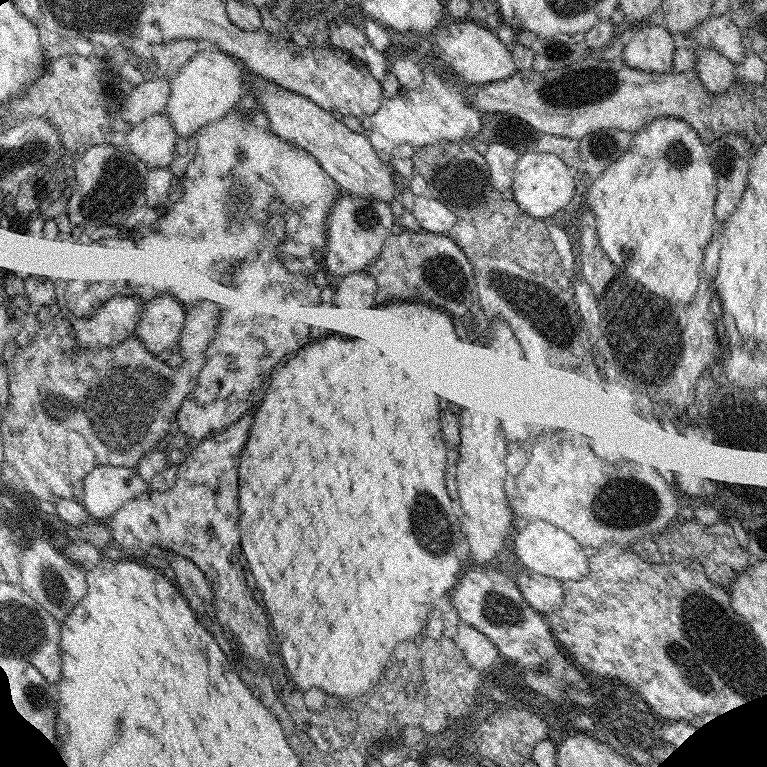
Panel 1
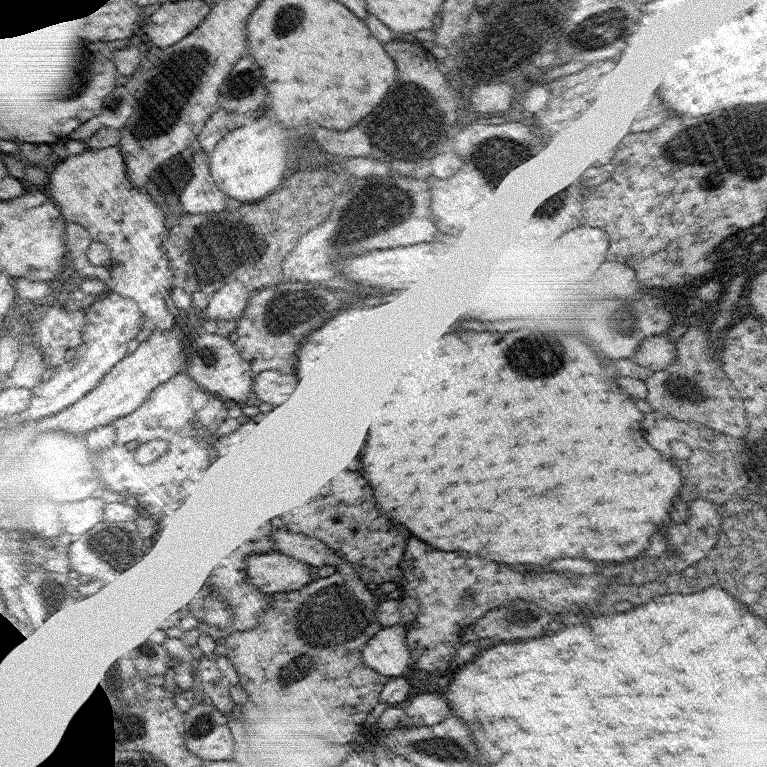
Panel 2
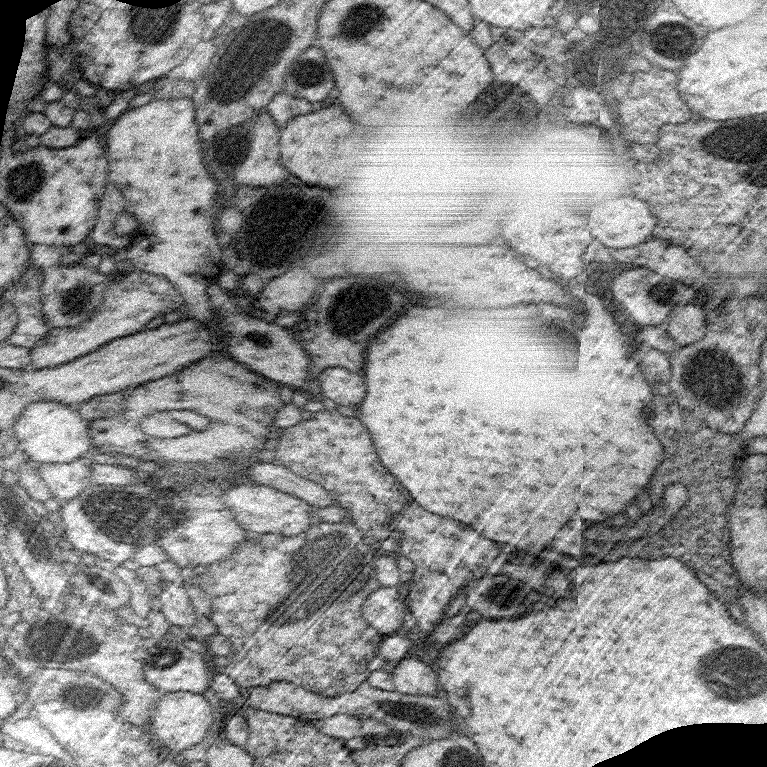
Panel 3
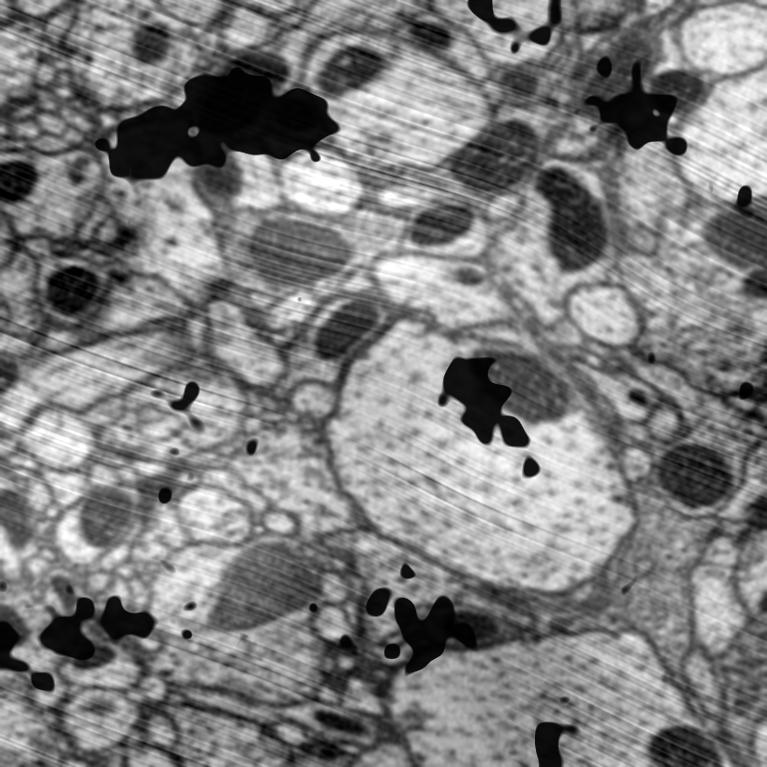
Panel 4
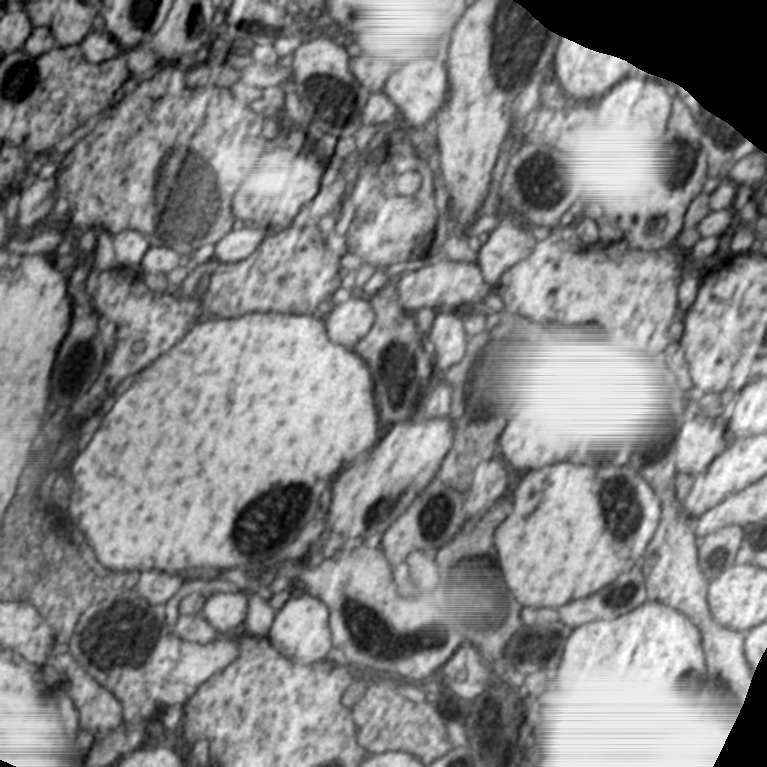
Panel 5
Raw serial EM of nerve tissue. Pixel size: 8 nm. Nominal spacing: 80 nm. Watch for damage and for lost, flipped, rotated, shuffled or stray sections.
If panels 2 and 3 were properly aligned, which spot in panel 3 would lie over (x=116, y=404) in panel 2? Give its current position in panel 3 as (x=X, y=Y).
(x=123, y=371)

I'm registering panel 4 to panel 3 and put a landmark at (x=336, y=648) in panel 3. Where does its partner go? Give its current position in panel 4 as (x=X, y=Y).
(x=281, y=655)

